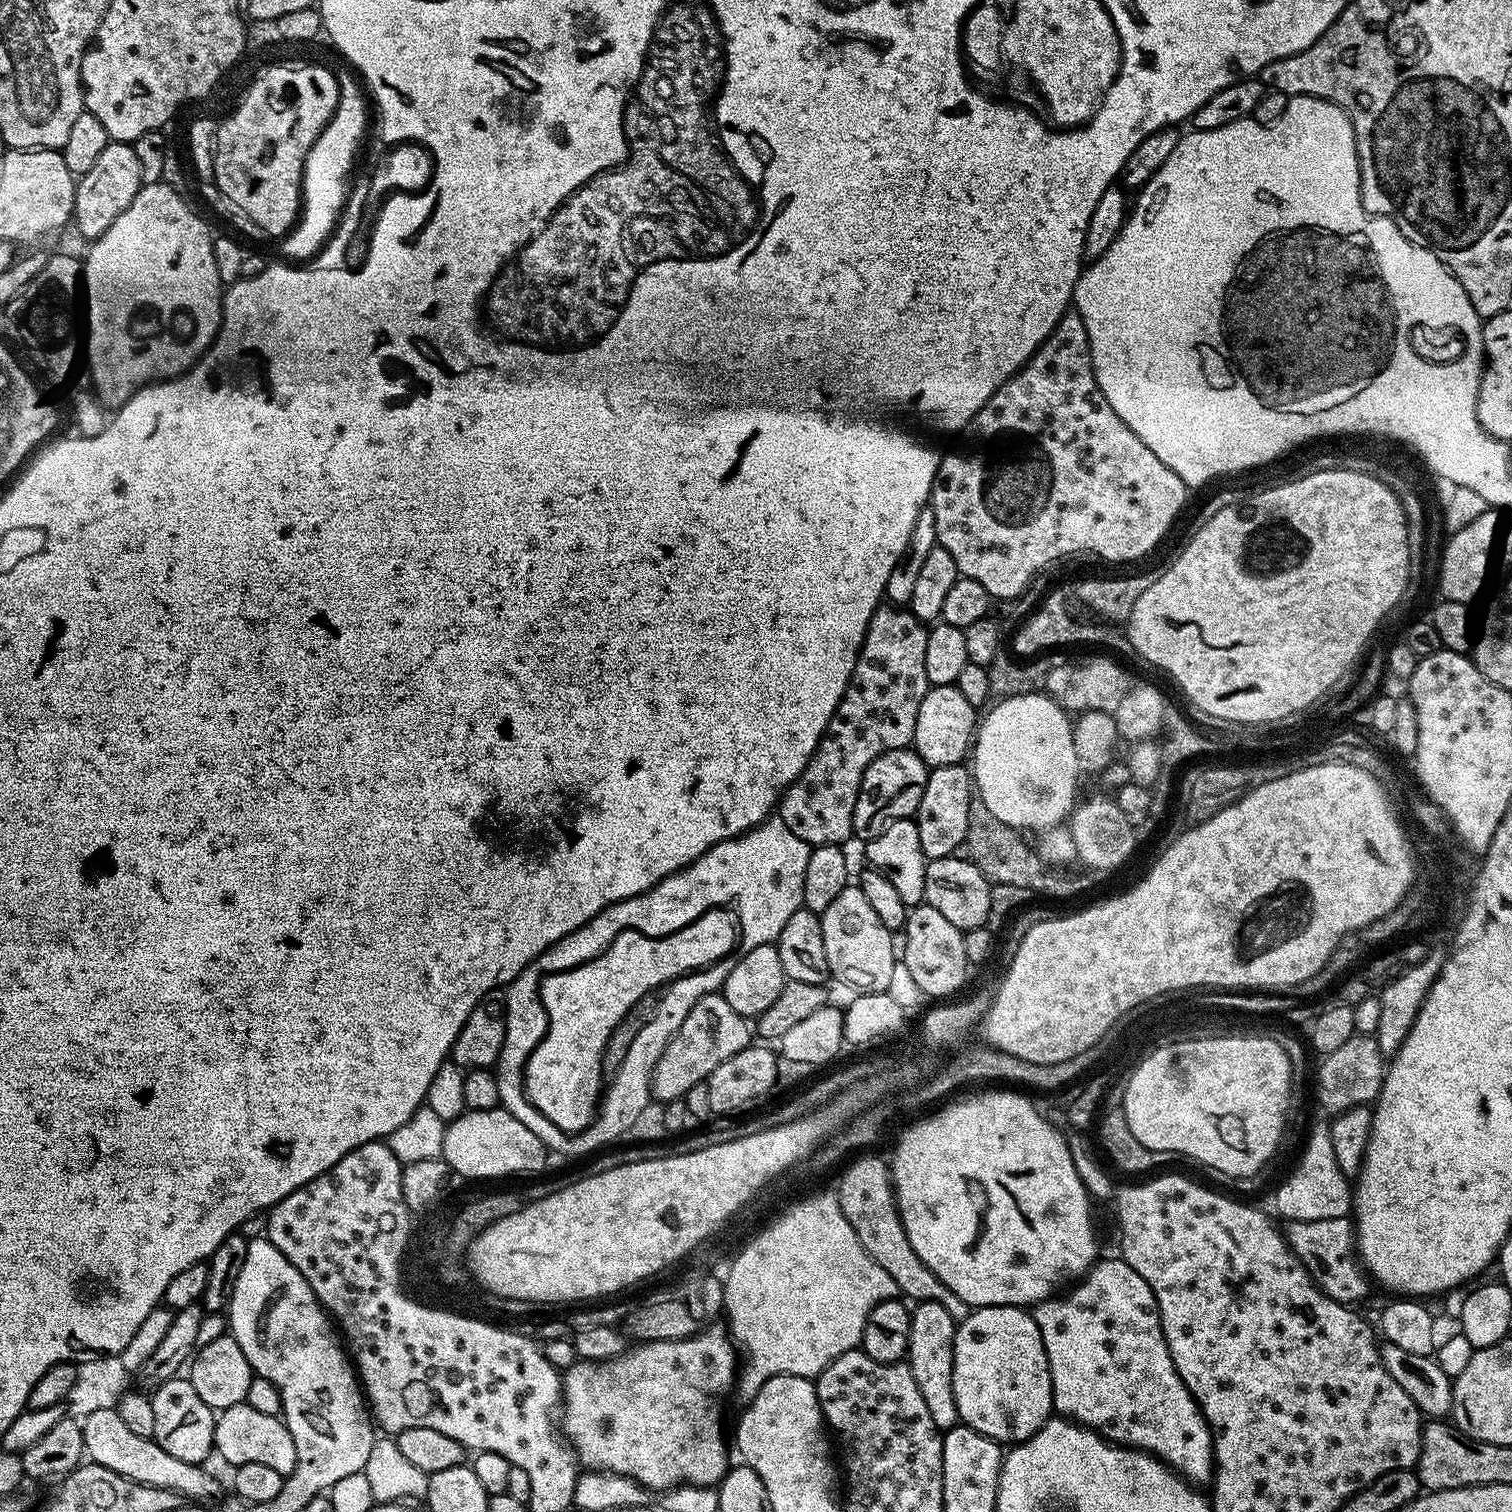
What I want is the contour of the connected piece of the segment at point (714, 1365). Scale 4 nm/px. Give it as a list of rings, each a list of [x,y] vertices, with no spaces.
[[[720,1326],[720,1328],[708,1328],[705,1327],[703,1330],[694,1333],[693,1336],[687,1336],[681,1340],[663,1340],[662,1342],[640,1342],[635,1346],[629,1347],[620,1356],[614,1357],[612,1360],[583,1360],[571,1364],[569,1368],[563,1373],[562,1376],[562,1432],[566,1437],[571,1449],[576,1454],[576,1459],[585,1469],[593,1472],[613,1472],[619,1476],[625,1476],[631,1480],[635,1480],[641,1488],[645,1490],[651,1490],[653,1488],[656,1494],[663,1494],[673,1488],[679,1488],[681,1484],[697,1484],[700,1488],[711,1488],[719,1485],[720,1481],[724,1479],[724,1473],[728,1471],[730,1467],[730,1461],[728,1461],[728,1448],[730,1452],[730,1444],[724,1441],[724,1395],[727,1392],[733,1391],[736,1383],[736,1377],[738,1375],[738,1348],[734,1343],[727,1327]]]

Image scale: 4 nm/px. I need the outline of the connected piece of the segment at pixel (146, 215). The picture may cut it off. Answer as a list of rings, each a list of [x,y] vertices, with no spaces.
[[[163,182],[158,184],[146,184],[141,187],[140,192],[114,218],[114,226],[106,230],[98,239],[91,241],[88,252],[88,261],[85,259],[82,264],[82,288],[88,291],[88,336],[86,332],[86,360],[92,367],[92,380],[96,383],[95,391],[99,399],[108,406],[119,406],[124,404],[133,396],[138,388],[144,387],[156,381],[167,380],[178,376],[182,372],[187,372],[197,360],[207,353],[208,348],[215,340],[217,332],[222,327],[222,285],[218,278],[218,266],[214,262],[214,250],[212,241],[214,232],[208,229],[208,224],[179,196],[177,189],[173,185]]]

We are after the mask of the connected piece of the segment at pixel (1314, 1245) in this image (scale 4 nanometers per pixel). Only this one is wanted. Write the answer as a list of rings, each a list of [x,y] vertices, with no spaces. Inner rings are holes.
[[[1347,1215],[1338,1218],[1324,1218],[1321,1221],[1287,1221],[1286,1239],[1292,1252],[1302,1262],[1302,1266],[1312,1275],[1312,1281],[1334,1302],[1356,1306],[1359,1300],[1368,1296],[1370,1277],[1356,1251],[1356,1229]]]

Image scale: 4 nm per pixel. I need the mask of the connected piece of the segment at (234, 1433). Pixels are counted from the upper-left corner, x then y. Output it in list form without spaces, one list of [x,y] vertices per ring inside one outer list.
[[[235,1404],[223,1409],[216,1416],[216,1439],[214,1452],[221,1456],[229,1466],[238,1464],[257,1464],[270,1466],[284,1477],[290,1475],[296,1465],[294,1438],[280,1416],[261,1414],[249,1404]]]

